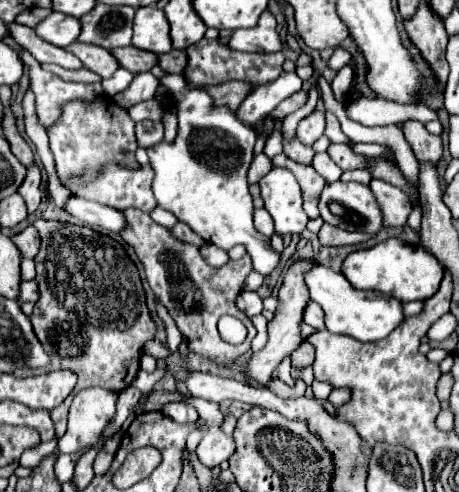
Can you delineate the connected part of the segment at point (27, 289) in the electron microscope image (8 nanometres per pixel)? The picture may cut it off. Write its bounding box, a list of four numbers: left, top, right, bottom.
[20,280,40,302]

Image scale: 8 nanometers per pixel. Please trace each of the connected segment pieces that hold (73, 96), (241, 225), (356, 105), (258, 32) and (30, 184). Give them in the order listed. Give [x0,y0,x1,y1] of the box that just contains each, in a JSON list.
[[21,48,106,130],[146,74,280,276],[344,98,438,126],[230,10,282,52],[18,164,42,212]]

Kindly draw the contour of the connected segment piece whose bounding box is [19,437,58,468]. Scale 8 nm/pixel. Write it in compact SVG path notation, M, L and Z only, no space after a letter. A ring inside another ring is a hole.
M55 437L48 442L41 442L36 448L29 448L24 451L20 457L19 465L35 468L48 454L54 452L57 448L58 438Z

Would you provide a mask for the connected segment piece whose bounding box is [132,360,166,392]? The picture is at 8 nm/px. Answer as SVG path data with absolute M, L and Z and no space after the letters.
M160 360L160 362L158 362L156 372L148 374L148 372L140 370L140 372L138 372L138 376L136 376L136 380L134 380L132 384L134 384L140 392L150 392L150 390L152 390L152 386L154 386L160 378L164 378L164 374L166 374L166 364L162 364L162 360Z

